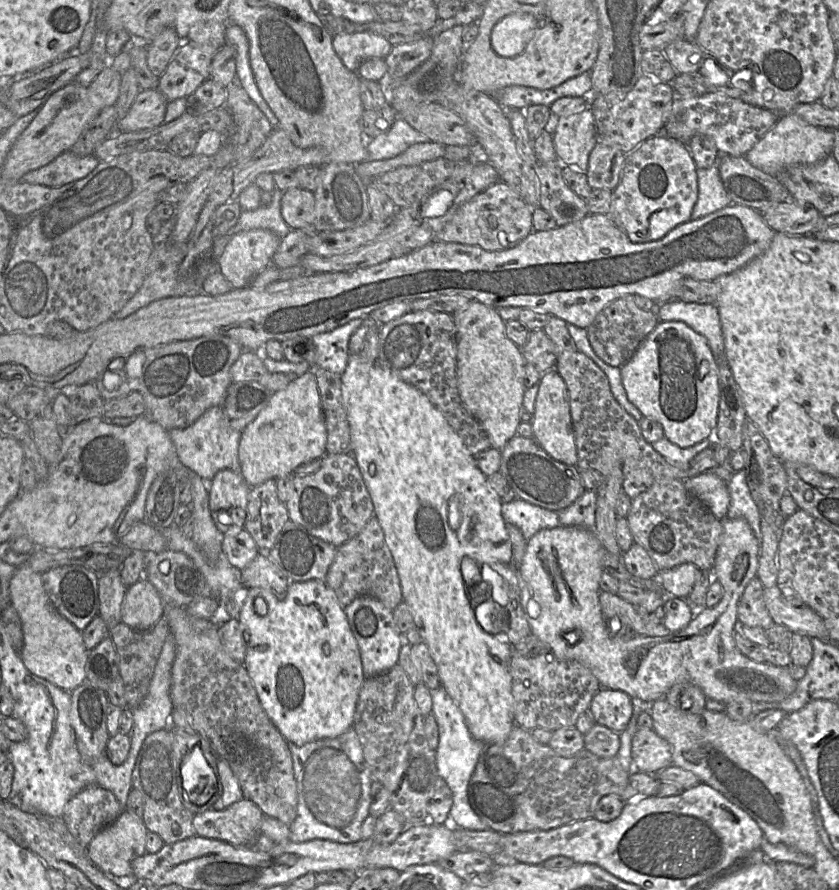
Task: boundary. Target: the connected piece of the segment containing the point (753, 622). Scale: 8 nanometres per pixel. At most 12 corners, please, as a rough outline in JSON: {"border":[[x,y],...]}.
{"border":[[756,576],[738,605],[739,626],[767,630],[775,624]]}

